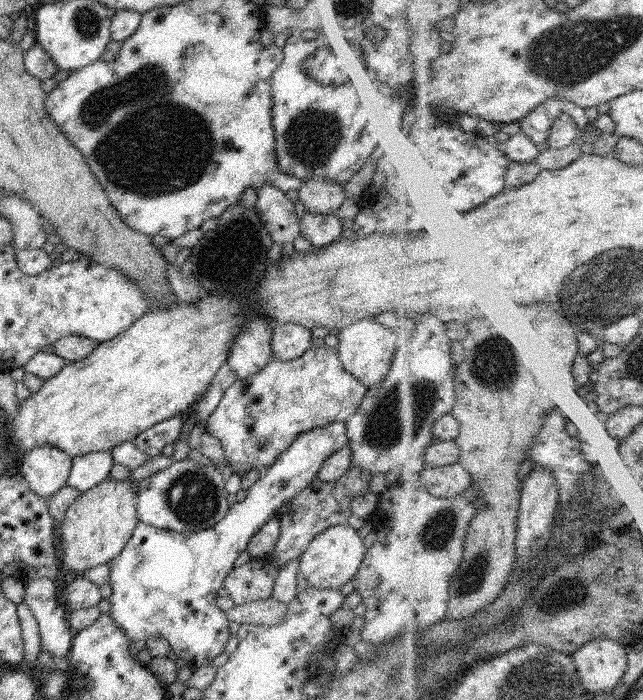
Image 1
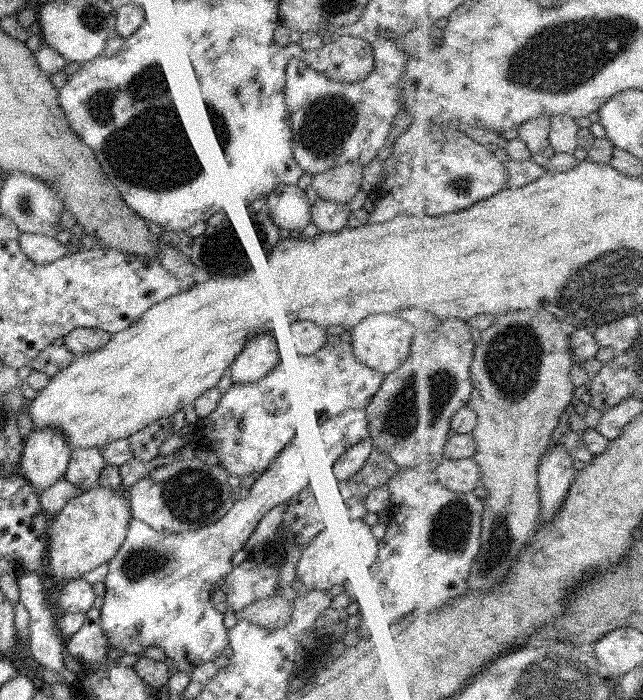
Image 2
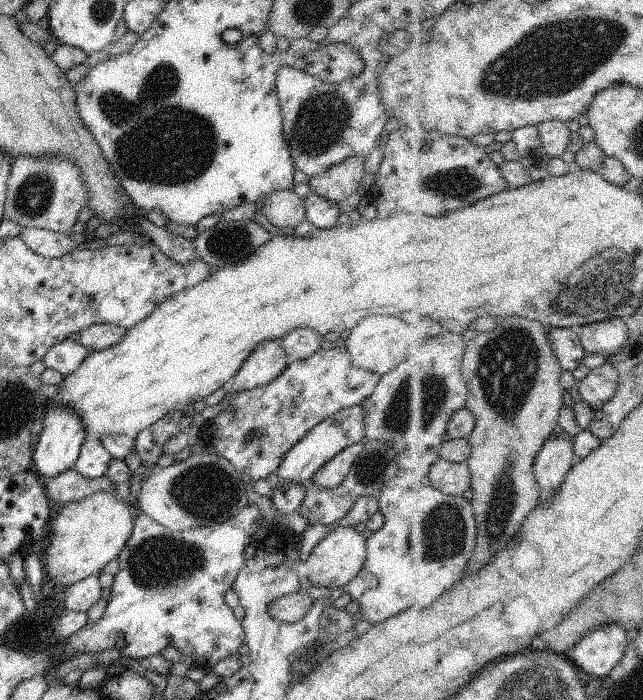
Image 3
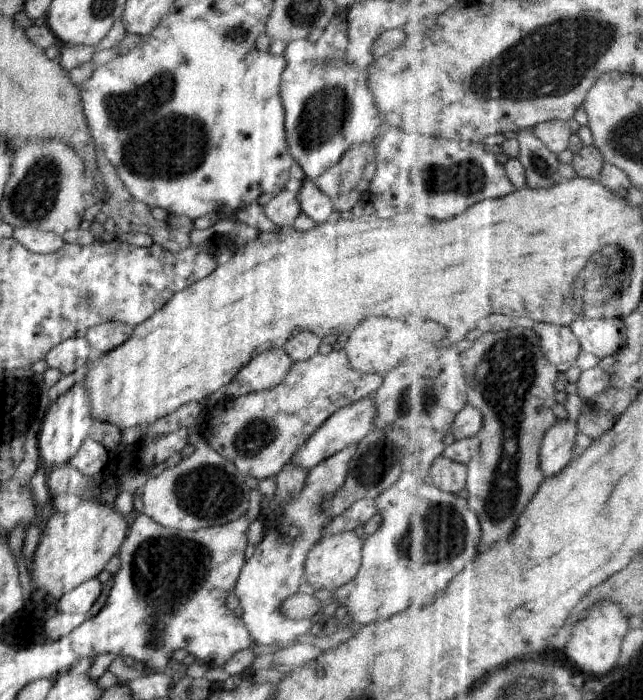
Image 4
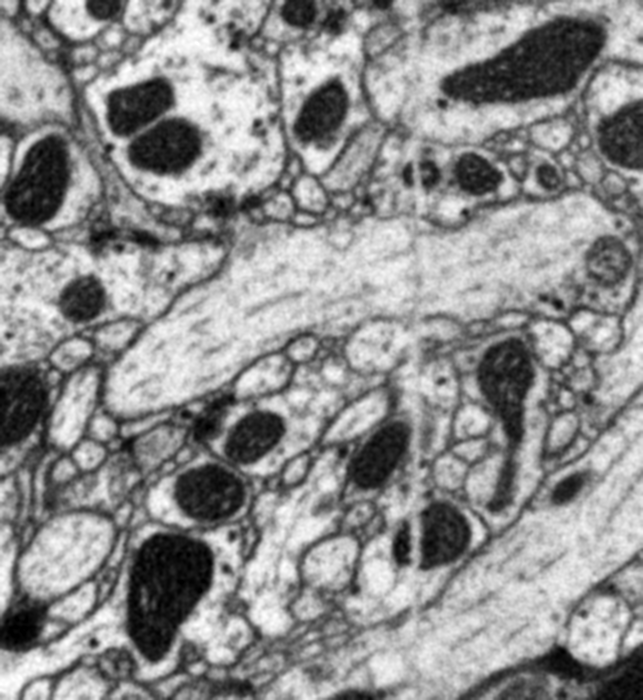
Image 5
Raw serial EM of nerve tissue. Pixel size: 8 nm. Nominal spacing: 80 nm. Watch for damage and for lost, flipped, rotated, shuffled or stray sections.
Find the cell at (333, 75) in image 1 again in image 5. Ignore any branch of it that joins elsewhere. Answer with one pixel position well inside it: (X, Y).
(191, 120)

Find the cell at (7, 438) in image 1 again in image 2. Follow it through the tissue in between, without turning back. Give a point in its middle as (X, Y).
(584, 244)

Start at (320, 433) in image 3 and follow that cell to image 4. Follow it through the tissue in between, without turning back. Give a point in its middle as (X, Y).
(349, 425)

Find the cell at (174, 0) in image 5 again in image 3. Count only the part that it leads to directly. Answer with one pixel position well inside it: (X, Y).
(139, 13)

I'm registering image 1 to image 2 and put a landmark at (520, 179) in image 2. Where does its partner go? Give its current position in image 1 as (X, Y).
(523, 175)

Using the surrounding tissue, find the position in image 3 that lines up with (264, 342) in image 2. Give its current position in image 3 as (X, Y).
(269, 340)

